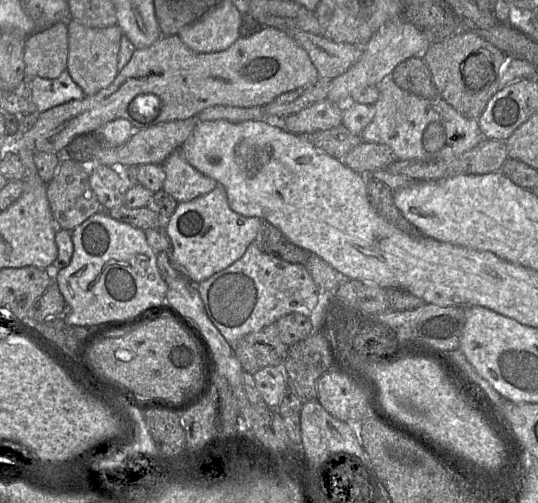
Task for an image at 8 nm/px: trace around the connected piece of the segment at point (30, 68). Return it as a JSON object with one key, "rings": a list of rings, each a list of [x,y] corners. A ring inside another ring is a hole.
{"rings":[[[56,23],[26,37],[24,45],[24,80],[30,82],[33,77],[55,79],[67,69],[68,29],[66,23]]]}

